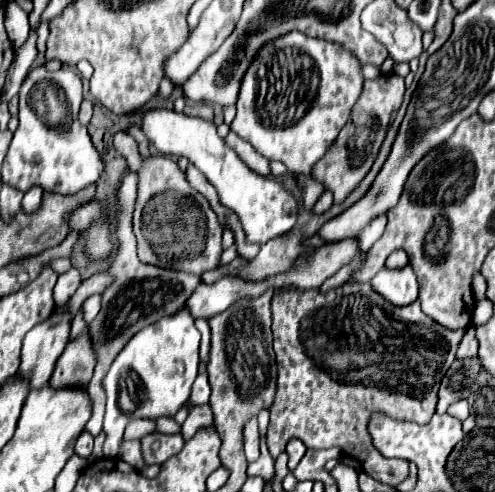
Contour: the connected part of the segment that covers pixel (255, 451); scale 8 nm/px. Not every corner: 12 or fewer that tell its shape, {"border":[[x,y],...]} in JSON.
{"border":[[258,421],[244,425],[244,453],[248,461],[260,457]]}

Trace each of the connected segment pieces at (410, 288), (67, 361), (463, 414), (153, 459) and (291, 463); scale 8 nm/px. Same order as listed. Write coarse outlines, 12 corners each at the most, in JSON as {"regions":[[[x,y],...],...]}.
{"regions":[[[410,265],[382,269],[372,289],[392,305],[418,299],[418,281]],[[90,335],[70,339],[50,385],[86,387],[96,367]],[[466,400],[457,401],[447,413],[464,421],[470,416]],[[152,433],[142,439],[146,465],[160,465],[184,447],[180,435]],[[292,439],[286,447],[288,469],[294,471],[306,453],[302,441]]]}

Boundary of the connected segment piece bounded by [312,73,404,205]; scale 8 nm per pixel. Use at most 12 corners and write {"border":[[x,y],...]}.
{"border":[[400,75],[366,81],[312,177],[340,205],[368,175],[404,99]]}

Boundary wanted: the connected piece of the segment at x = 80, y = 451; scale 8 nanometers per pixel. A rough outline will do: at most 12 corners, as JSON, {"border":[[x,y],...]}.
{"border":[[84,431],[76,441],[74,453],[90,457],[94,437]]}

